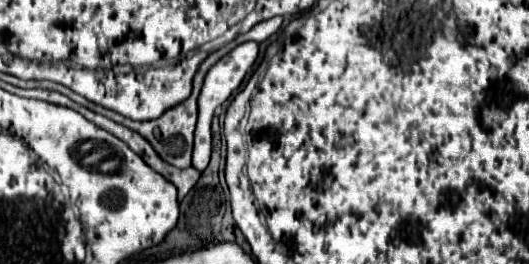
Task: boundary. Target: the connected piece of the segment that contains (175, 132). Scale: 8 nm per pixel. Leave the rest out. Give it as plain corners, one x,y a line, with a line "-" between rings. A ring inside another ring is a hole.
203,64
203,68
195,74
195,86
193,86
193,92
191,92
191,96
189,96
185,102
181,102
179,106
175,106
175,108
167,110
161,118
157,118
157,120
147,120
147,122
135,122
135,120
127,120
125,116
119,116
117,112
107,112
107,108
99,108
97,104
91,104
89,100
83,100
83,96
75,96
75,92
71,92
69,88
59,86
59,88
57,88
57,92
61,92
61,94
69,96
71,100
75,100
75,102
79,102
79,104
87,106
89,110
93,110
93,112
97,112
97,114
103,114
103,116
107,116
107,118
115,120
117,124
123,124
123,126
127,126
127,128
131,128
131,130
139,132
145,140
149,140
149,142
151,142
151,146
159,152
159,156
161,156
163,160
167,160
169,164
173,164
173,166
177,166
177,168
187,168
187,166
191,166
193,132
195,132
195,124
197,124
197,98
199,98
199,92
201,92
201,88
203,88
201,84
203,84
203,78
205,78
205,76
203,76
203,72
205,72
205,64

